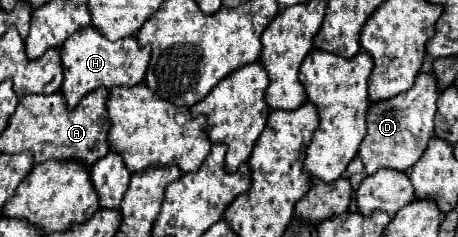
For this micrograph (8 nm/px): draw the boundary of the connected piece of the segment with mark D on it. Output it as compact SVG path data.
M419 73L413 87L407 93L401 93L389 101L381 101L369 107L367 111L367 135L359 145L359 157L365 165L365 171L377 173L379 169L395 169L409 173L411 167L419 161L427 149L429 139L433 137L433 117L437 109L437 81L433 75Z

